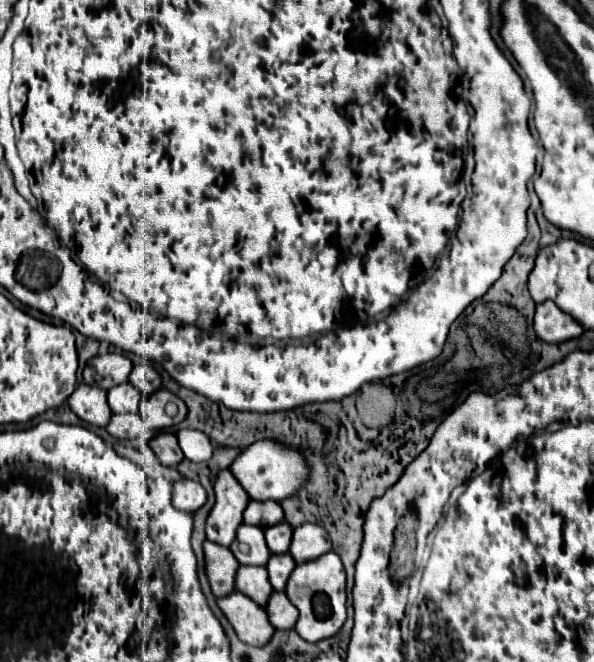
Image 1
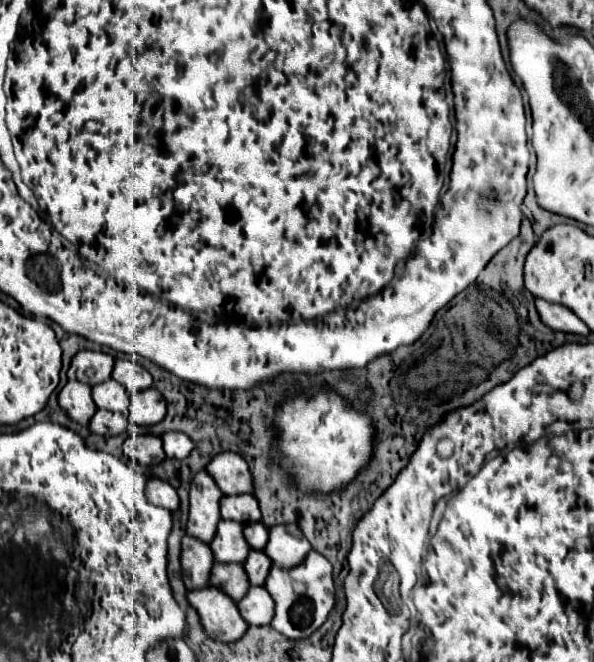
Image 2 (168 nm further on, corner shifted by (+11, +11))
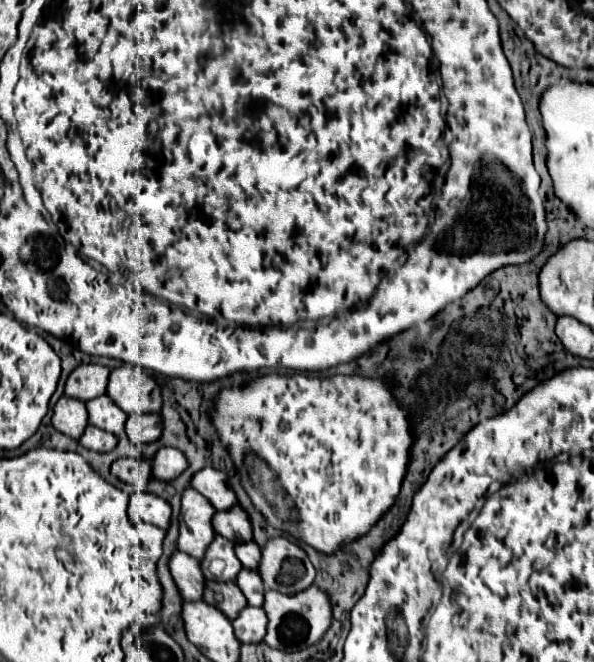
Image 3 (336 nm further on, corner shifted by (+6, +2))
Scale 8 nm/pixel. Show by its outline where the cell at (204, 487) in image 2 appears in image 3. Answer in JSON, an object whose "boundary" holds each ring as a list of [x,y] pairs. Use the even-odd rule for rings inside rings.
{"boundary":[[[185,489],[181,495],[181,535],[177,539],[177,549],[201,561],[209,541],[213,541],[215,533],[211,527],[211,519],[215,509],[191,489]]]}

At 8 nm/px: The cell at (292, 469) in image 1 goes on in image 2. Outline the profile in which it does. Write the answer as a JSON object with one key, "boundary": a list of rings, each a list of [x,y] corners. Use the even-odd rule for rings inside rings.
{"boundary":[[[222,452],[210,460],[206,466],[210,476],[216,480],[220,490],[230,494],[252,494],[254,492],[254,478],[250,472],[248,462],[236,452]]]}

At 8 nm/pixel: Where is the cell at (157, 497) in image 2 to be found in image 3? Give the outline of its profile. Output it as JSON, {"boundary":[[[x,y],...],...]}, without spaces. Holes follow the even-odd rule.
{"boundary":[[[133,493],[129,499],[129,519],[133,523],[149,523],[165,531],[171,519],[171,507],[157,495]]]}

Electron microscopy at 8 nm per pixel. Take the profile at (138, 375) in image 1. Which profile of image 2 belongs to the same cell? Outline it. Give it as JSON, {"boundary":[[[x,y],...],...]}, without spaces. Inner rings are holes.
{"boundary":[[[116,360],[112,378],[124,384],[130,396],[132,392],[142,392],[144,388],[152,386],[152,376],[148,374],[148,370],[144,370],[140,364],[132,360]]]}

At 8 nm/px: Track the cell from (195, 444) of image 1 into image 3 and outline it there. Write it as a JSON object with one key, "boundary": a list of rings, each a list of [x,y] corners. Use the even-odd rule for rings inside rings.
{"boundary":[[[161,447],[155,457],[153,457],[153,465],[151,465],[151,475],[159,481],[173,481],[175,477],[179,477],[185,469],[187,469],[187,459],[179,449],[169,449],[169,447]]]}

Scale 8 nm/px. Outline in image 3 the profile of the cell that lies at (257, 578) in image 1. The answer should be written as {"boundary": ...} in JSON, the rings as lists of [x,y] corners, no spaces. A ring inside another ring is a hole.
{"boundary":[[[207,581],[205,587],[205,597],[203,601],[207,601],[209,605],[217,607],[221,613],[225,613],[227,619],[235,619],[237,613],[245,607],[245,597],[241,597],[239,589],[235,583],[217,583],[217,581]],[[215,593],[221,595],[221,601],[215,601]]]}

